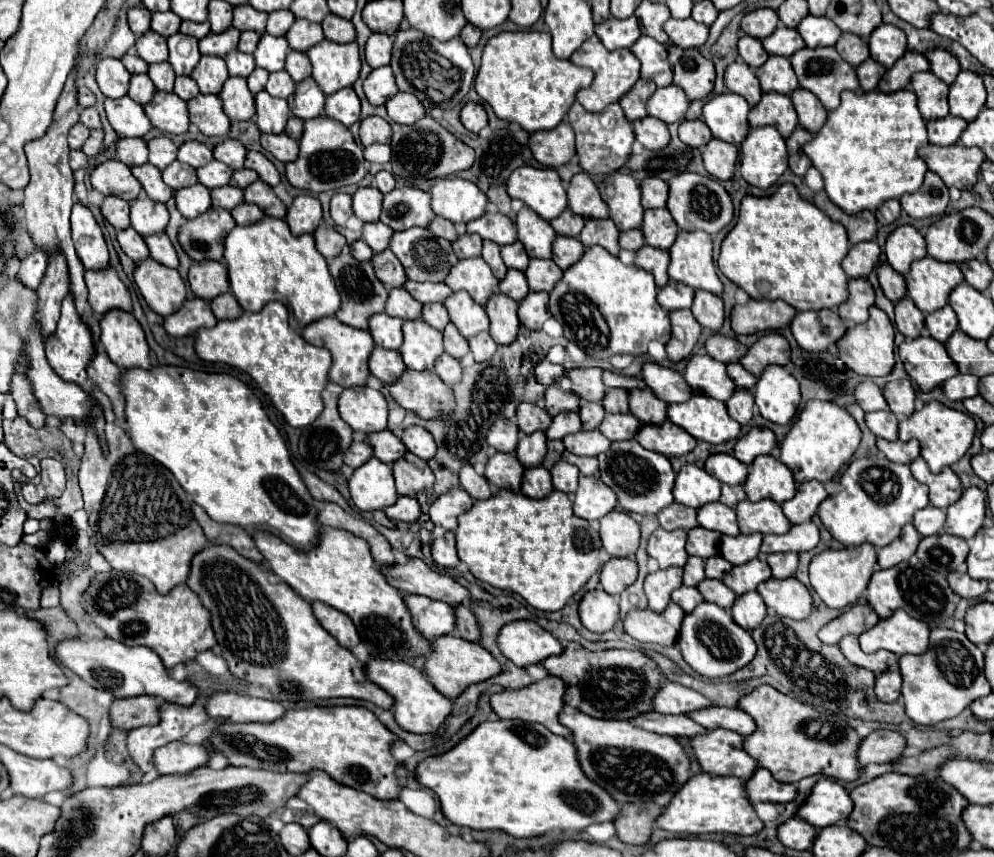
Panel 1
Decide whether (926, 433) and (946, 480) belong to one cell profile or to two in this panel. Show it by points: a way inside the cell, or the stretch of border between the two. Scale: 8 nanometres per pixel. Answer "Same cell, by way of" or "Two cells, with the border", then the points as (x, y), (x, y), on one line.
Two cells, with the border (920, 457), (922, 457), (926, 461), (928, 468), (933, 473), (938, 473), (941, 472), (944, 468), (951, 467)

